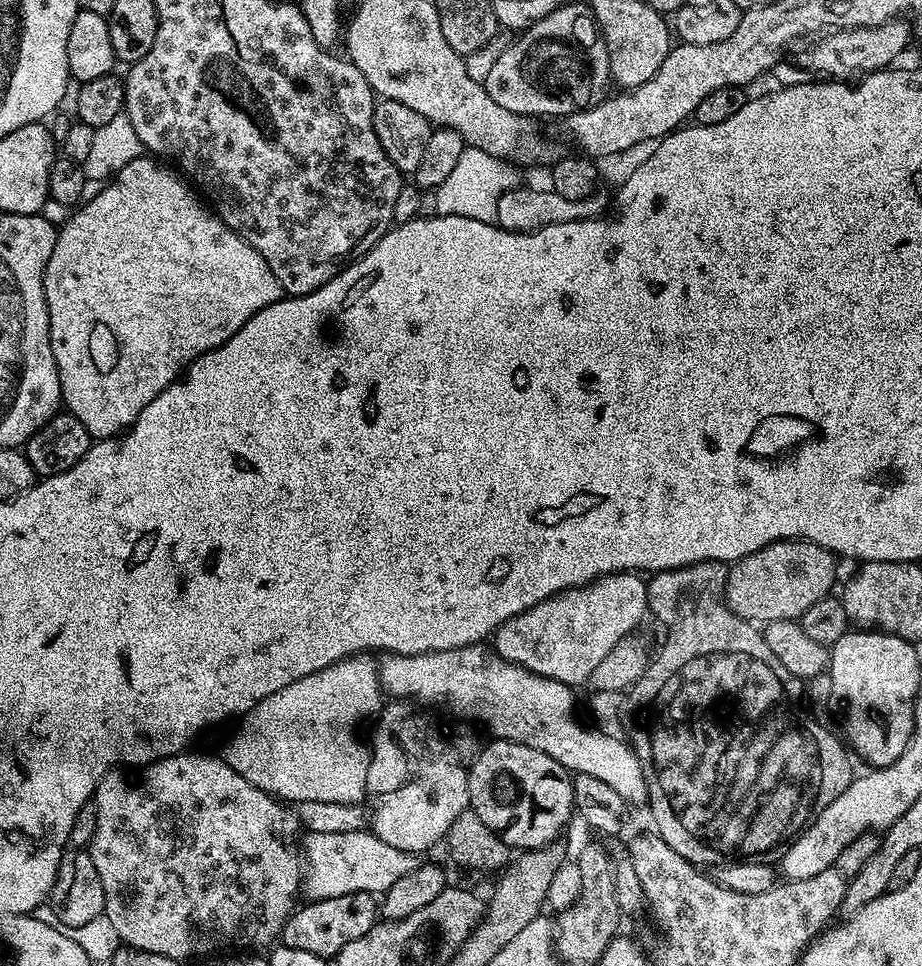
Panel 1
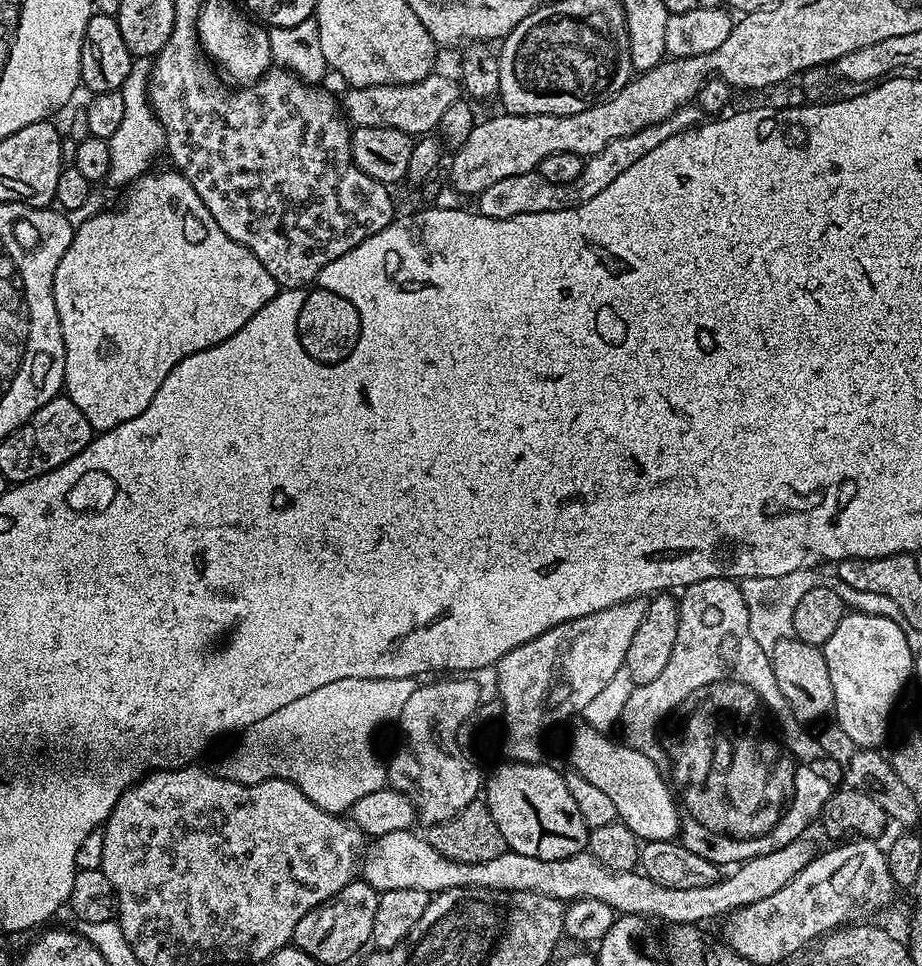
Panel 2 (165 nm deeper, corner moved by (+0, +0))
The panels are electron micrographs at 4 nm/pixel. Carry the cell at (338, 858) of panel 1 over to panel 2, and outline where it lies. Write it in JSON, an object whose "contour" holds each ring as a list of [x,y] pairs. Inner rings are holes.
{"contour":[[[412,830],[388,833],[373,839],[363,853],[362,879],[377,892],[426,890],[435,894],[451,888],[493,888],[503,892],[546,894],[546,898],[561,902],[597,899],[612,907],[616,914],[643,916],[653,921],[665,920],[668,926],[700,926],[703,920],[712,920],[715,916],[727,917],[747,904],[762,902],[762,898],[770,898],[770,894],[782,890],[782,886],[793,880],[814,855],[814,849],[807,844],[807,839],[801,838],[770,854],[745,860],[735,870],[729,871],[732,872],[729,876],[727,873],[710,886],[698,886],[694,890],[670,890],[670,886],[658,886],[658,882],[639,870],[616,871],[608,868],[587,850],[557,860],[526,858],[526,854],[505,850],[498,858],[490,858],[490,862],[467,864],[438,854],[438,850],[434,850],[434,846],[430,846],[423,835],[415,836],[414,833]]]}

